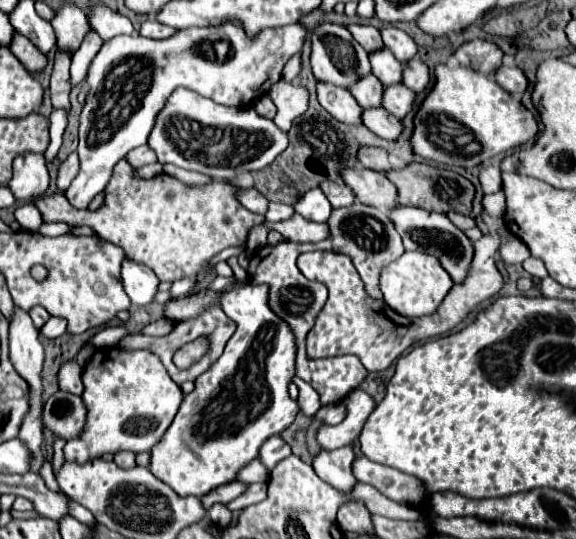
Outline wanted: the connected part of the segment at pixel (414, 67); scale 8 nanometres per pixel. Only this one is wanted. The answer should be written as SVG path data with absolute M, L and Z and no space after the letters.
M414 58L414 60L406 62L404 64L404 78L402 78L402 82L414 92L426 90L428 84L430 84L430 70L428 70L428 66L420 58Z

